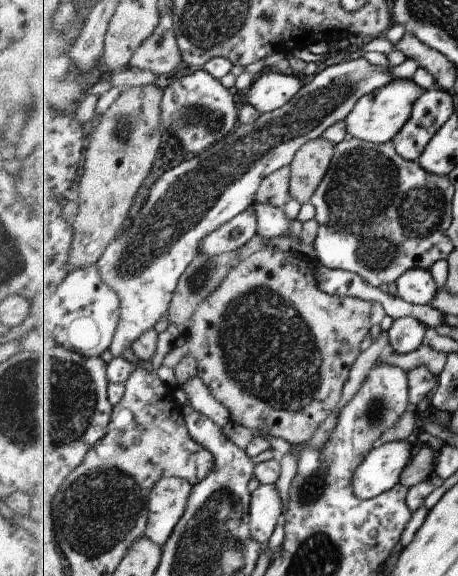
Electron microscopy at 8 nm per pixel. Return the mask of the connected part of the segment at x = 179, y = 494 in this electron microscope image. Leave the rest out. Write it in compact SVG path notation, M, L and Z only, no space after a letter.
M181 477L159 480L149 493L149 520L146 537L162 547L169 543L173 530L185 515L194 484Z

